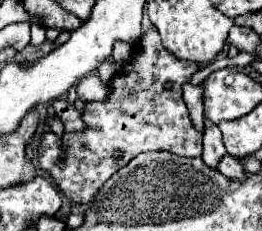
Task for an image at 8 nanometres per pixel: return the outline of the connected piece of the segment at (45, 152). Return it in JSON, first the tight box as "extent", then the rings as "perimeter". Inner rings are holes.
{"extent":[37,27,203,203],"perimeter":[[[151,27],[139,41],[139,51],[135,53],[131,63],[127,65],[127,69],[119,75],[115,75],[115,79],[111,81],[111,93],[103,103],[87,103],[87,109],[83,113],[83,121],[87,125],[85,131],[79,133],[65,133],[61,139],[55,133],[45,133],[41,137],[37,155],[39,155],[39,165],[41,169],[45,169],[55,183],[59,185],[59,189],[73,201],[73,203],[91,203],[97,195],[97,191],[103,187],[103,183],[117,173],[123,165],[127,165],[133,157],[137,157],[139,153],[145,151],[171,151],[175,155],[181,157],[201,157],[203,145],[201,145],[201,133],[195,131],[191,119],[189,119],[189,111],[181,99],[181,87],[183,83],[187,83],[191,79],[191,75],[199,69],[197,63],[189,63],[189,61],[181,61],[175,55],[169,55],[169,51],[165,51],[165,47],[161,45],[159,33],[155,31],[155,27]],[[165,83],[171,83],[171,89],[165,89]],[[61,147],[67,149],[67,157],[61,155]]]}

